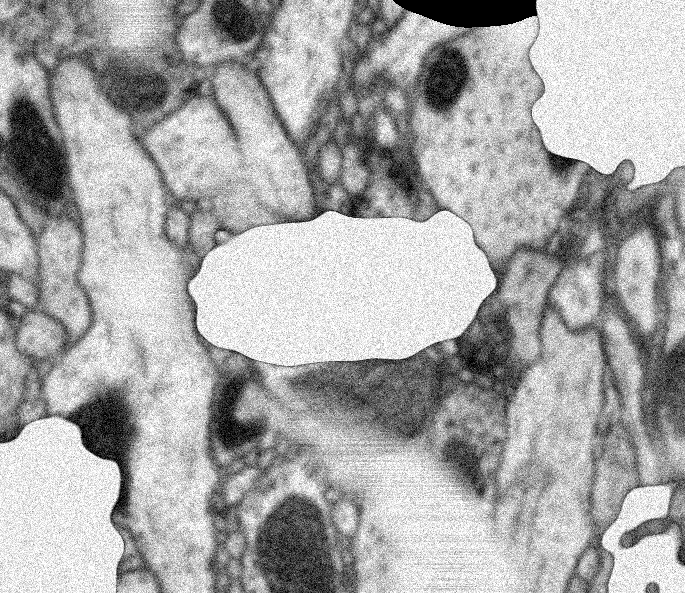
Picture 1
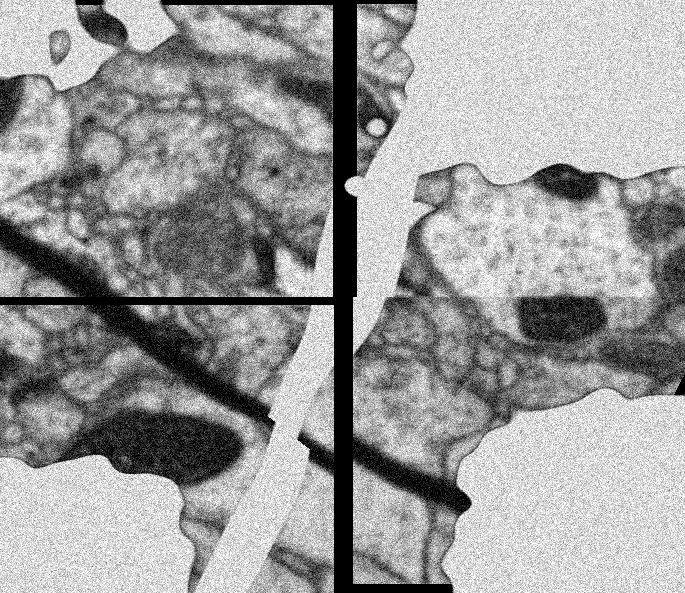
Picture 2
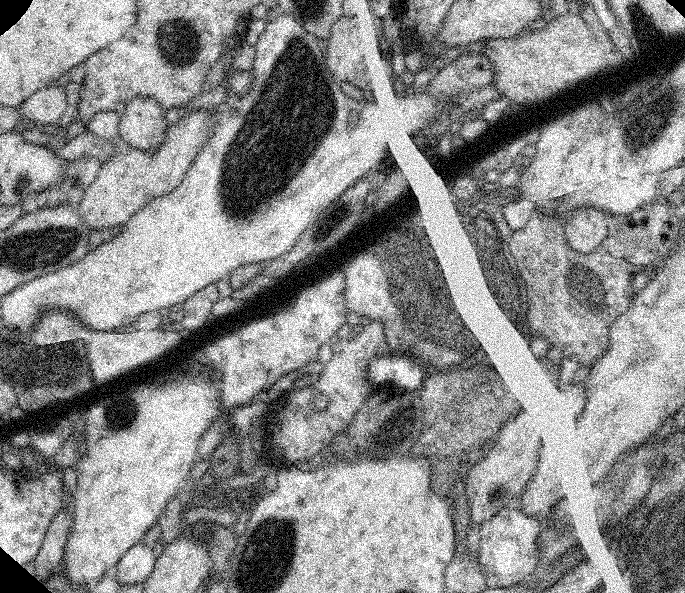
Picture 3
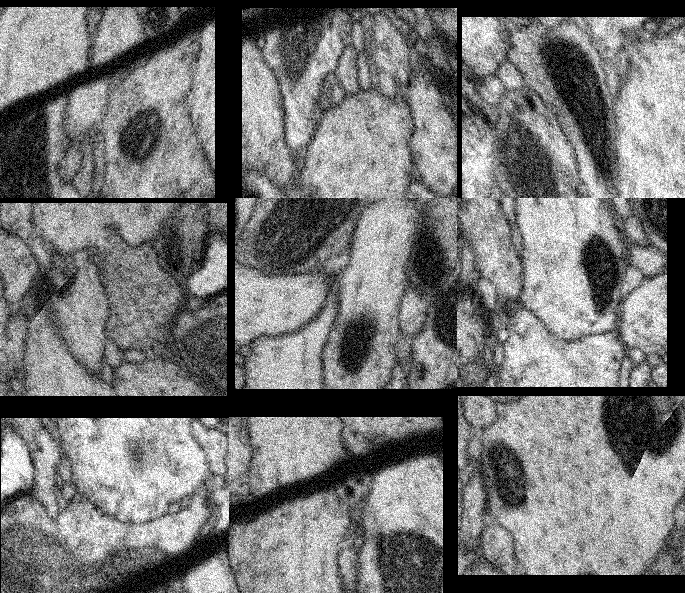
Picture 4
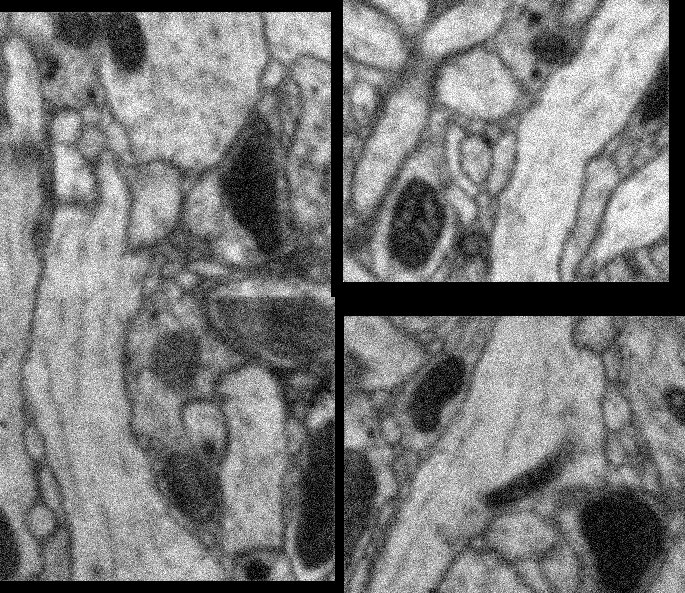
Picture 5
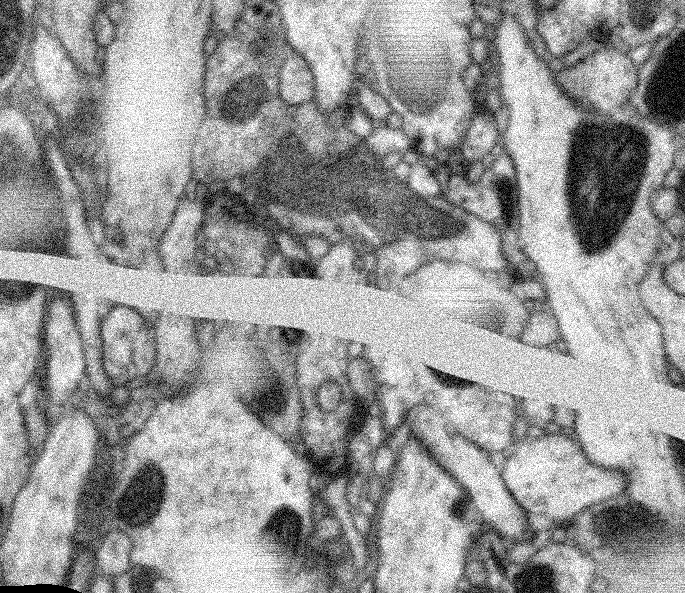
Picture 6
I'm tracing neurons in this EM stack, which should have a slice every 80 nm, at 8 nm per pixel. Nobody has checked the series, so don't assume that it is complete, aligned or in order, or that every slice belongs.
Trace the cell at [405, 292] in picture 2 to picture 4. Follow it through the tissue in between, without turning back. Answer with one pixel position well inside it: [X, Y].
[15, 469]

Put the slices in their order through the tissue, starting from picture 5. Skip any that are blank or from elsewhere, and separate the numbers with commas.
5, 1, 6, 3, 4, 2

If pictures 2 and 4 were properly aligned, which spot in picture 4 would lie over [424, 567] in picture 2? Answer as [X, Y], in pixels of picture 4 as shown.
[302, 330]

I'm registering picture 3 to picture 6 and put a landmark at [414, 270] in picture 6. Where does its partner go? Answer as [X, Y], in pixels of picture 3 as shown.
[347, 289]

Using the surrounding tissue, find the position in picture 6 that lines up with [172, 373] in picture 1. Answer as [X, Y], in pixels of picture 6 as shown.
[558, 243]

